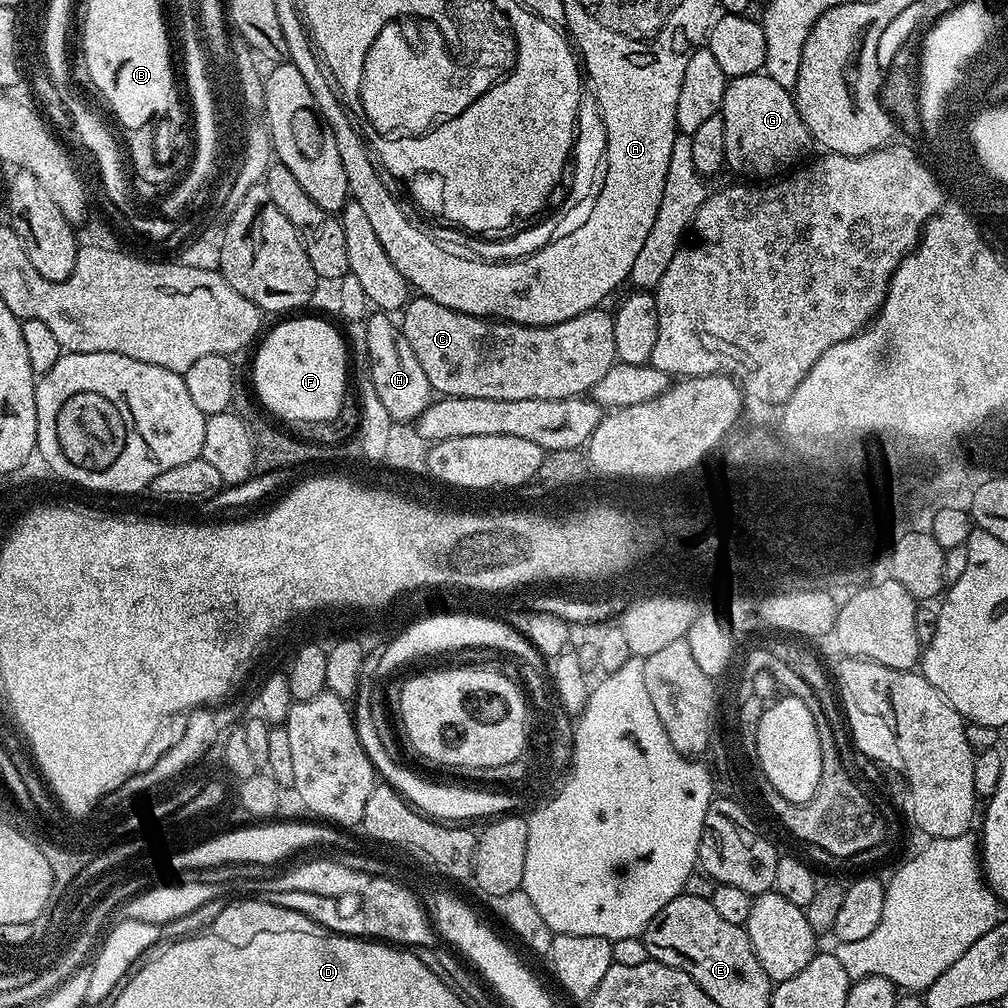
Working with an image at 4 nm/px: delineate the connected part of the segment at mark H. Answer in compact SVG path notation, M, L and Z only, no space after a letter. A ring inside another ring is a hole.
M373 311L365 321L363 343L368 354L367 377L374 384L376 393L385 409L388 410L393 423L413 423L432 401L429 378L423 373L417 355L410 347L410 342L406 341L399 325L389 313Z

